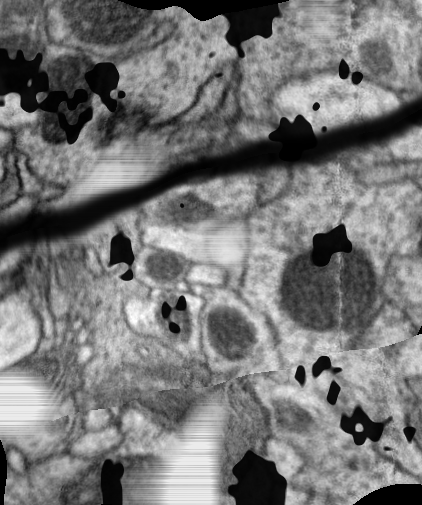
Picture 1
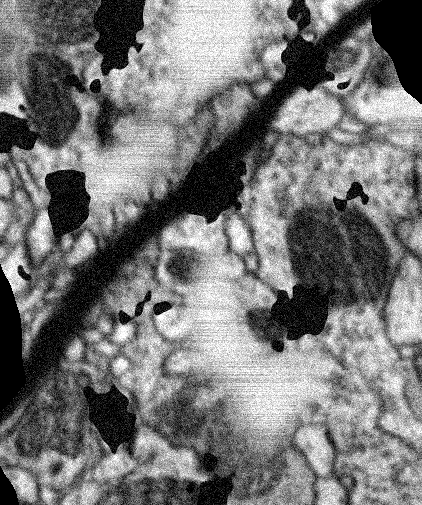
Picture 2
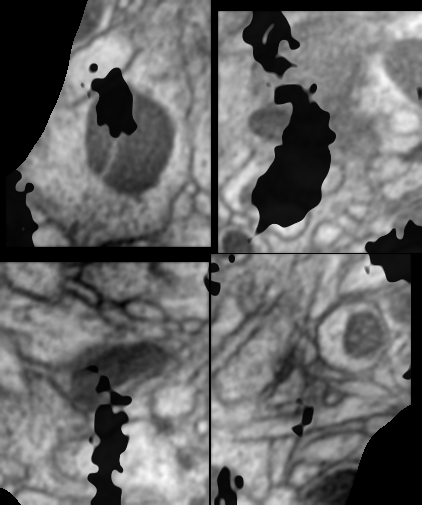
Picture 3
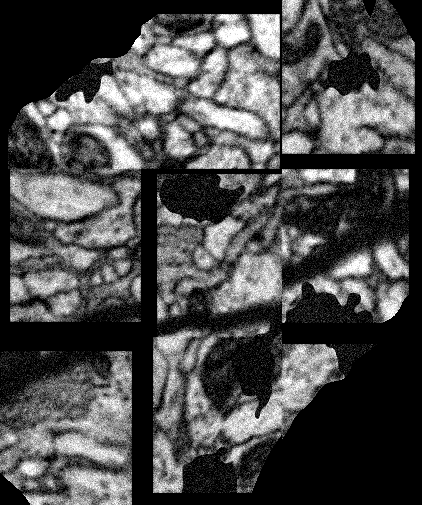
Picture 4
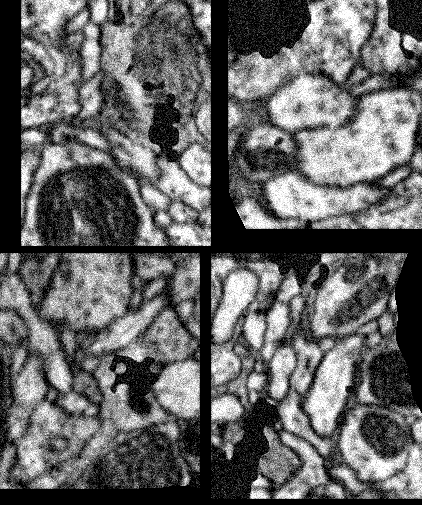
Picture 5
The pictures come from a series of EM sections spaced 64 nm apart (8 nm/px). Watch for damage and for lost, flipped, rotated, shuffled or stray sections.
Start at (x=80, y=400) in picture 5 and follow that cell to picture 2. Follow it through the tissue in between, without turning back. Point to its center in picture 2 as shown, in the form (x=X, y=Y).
(x=128, y=126)

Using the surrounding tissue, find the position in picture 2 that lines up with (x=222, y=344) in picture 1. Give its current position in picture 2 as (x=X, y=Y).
(x=263, y=341)

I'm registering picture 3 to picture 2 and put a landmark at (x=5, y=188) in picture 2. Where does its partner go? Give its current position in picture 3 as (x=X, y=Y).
(x=305, y=467)

